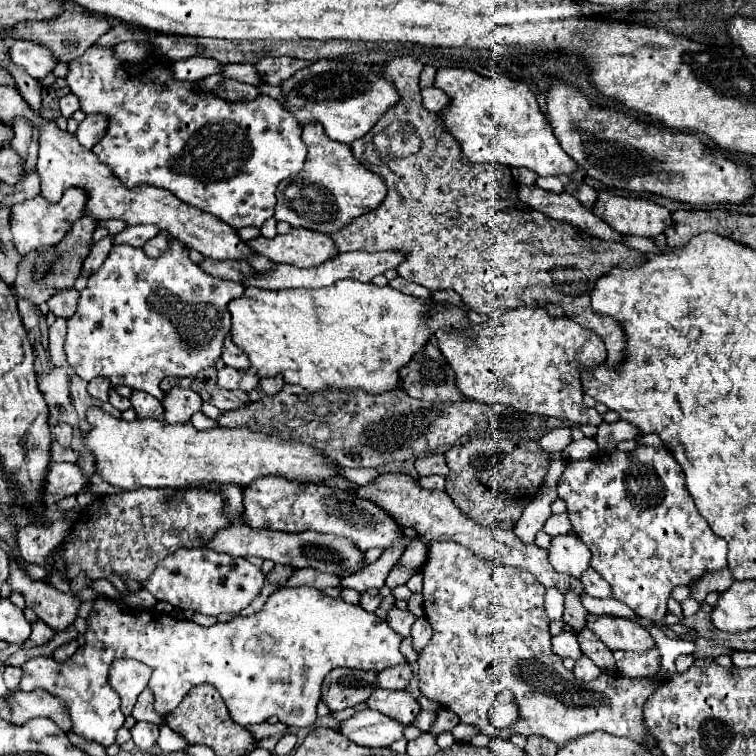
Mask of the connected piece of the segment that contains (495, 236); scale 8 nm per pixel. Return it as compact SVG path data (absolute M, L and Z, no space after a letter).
M396 56L392 60L388 60L384 66L382 66L382 76L396 86L396 92L400 96L400 100L394 104L394 108L386 110L386 114L372 126L372 130L354 140L350 144L352 152L354 152L354 158L358 162L362 162L370 172L378 174L388 192L386 192L386 198L384 202L376 208L376 210L370 210L358 218L354 218L354 222L350 222L348 226L336 230L334 234L330 234L334 246L338 252L352 252L352 250L362 250L362 252L382 252L382 250L400 250L404 254L404 260L398 264L396 272L408 280L408 282L416 282L416 284L422 284L426 286L430 292L438 292L438 290L454 290L460 294L462 302L472 308L474 312L482 312L482 314L488 314L488 316L494 316L494 314L500 314L500 312L506 312L506 310L514 310L514 308L520 308L520 306L546 306L546 304L558 304L564 308L564 314L568 318L572 318L574 322L578 322L580 326L596 332L604 344L606 344L606 360L610 360L610 366L618 364L618 360L622 358L622 348L624 348L624 338L622 338L622 328L620 324L610 318L610 316L602 316L602 314L596 314L592 308L590 308L590 290L592 290L592 284L602 276L606 274L612 266L638 266L642 262L642 252L638 250L632 250L632 248L626 248L624 244L620 242L612 242L612 240L600 240L596 236L590 236L586 234L584 230L568 224L568 222L562 222L562 220L554 220L554 218L548 218L546 214L538 212L538 210L532 210L524 204L518 202L518 196L516 196L516 182L512 178L512 170L508 170L508 166L502 166L502 164L474 164L470 160L466 160L460 152L460 146L458 142L444 130L442 126L442 120L436 112L430 112L422 106L422 96L420 96L420 86L418 86L418 76L422 72L422 62L418 62L416 58L412 56Z

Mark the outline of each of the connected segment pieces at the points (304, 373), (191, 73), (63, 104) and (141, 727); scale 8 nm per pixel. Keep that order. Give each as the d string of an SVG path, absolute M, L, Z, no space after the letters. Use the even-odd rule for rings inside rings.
M340 280L336 282L334 286L326 286L326 288L316 288L316 290L306 290L306 288L288 288L288 290L264 290L264 288L246 288L244 290L244 296L232 300L228 304L228 310L230 310L230 316L232 316L232 340L248 354L250 358L250 364L252 364L252 372L260 378L264 376L276 376L276 374L282 374L284 376L284 382L288 384L298 384L306 390L366 390L366 392L386 392L386 390L392 390L396 384L400 384L400 376L398 376L398 370L402 366L406 366L412 358L412 354L420 352L424 348L424 344L428 342L428 338L436 332L436 330L454 330L454 328L464 328L470 326L466 314L456 308L456 306L446 306L446 310L438 310L438 306L434 306L434 302L430 300L430 306L426 300L420 300L420 298L414 298L414 296L408 296L408 294L402 294L400 290L394 290L390 286L376 286L372 282L368 284L362 284L358 280Z
M192 56L192 58L178 60L178 62L170 64L172 76L176 80L188 80L188 82L216 74L220 68L222 68L220 62L216 62L212 58L204 58L204 56Z
M68 92L66 96L60 98L60 112L62 112L66 118L70 118L76 110L80 110L80 102L78 102L78 96L76 96L76 94Z
M138 722L132 730L132 740L140 750L150 750L152 746L156 746L158 742L158 726L150 724L150 722Z

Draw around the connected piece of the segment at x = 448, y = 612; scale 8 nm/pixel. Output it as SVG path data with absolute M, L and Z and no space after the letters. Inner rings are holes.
M432 542L422 574L424 614L434 630L418 658L420 692L424 696L438 702L442 708L452 710L460 722L476 726L490 738L508 738L514 732L524 736L538 734L562 746L582 734L604 730L614 736L626 736L634 742L654 746L654 738L644 726L642 706L656 686L648 678L624 678L618 676L618 672L602 672L592 682L576 680L574 674L564 668L562 658L552 652L552 636L548 632L550 620L544 612L546 588L534 578L534 574L528 570L510 570L510 566L490 566L488 562L482 562L478 554L470 554L466 546L458 546L456 542ZM500 690L514 692L514 702L520 714L508 728L496 728L488 716Z

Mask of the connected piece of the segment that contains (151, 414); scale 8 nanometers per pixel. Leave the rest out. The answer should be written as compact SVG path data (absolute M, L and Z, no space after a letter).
M132 390L130 402L132 402L132 408L138 412L138 418L158 418L164 410L160 400L156 400L154 396L142 390Z

